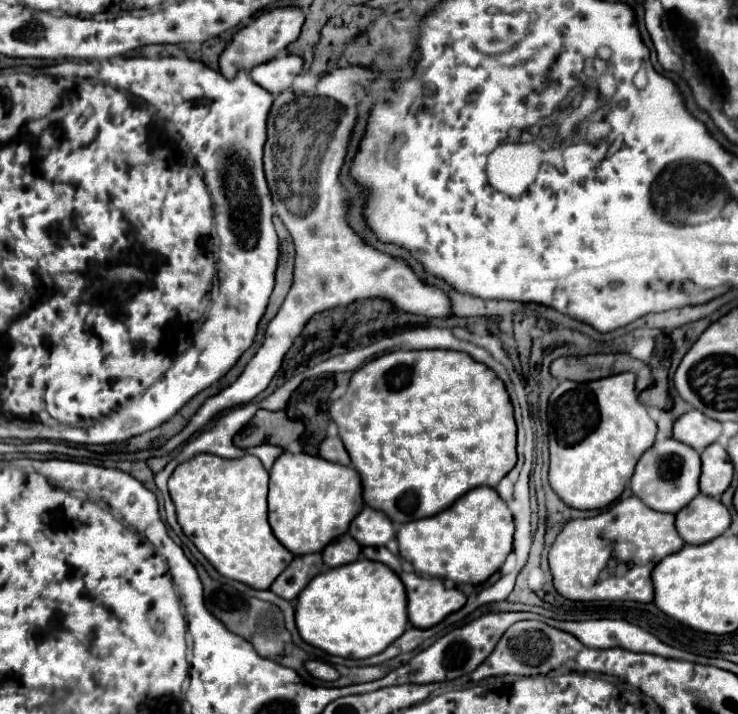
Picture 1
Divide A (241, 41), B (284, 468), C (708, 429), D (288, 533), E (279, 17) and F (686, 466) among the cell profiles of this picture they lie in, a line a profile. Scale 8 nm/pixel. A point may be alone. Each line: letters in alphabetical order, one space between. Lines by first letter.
A E
B D
C
F

